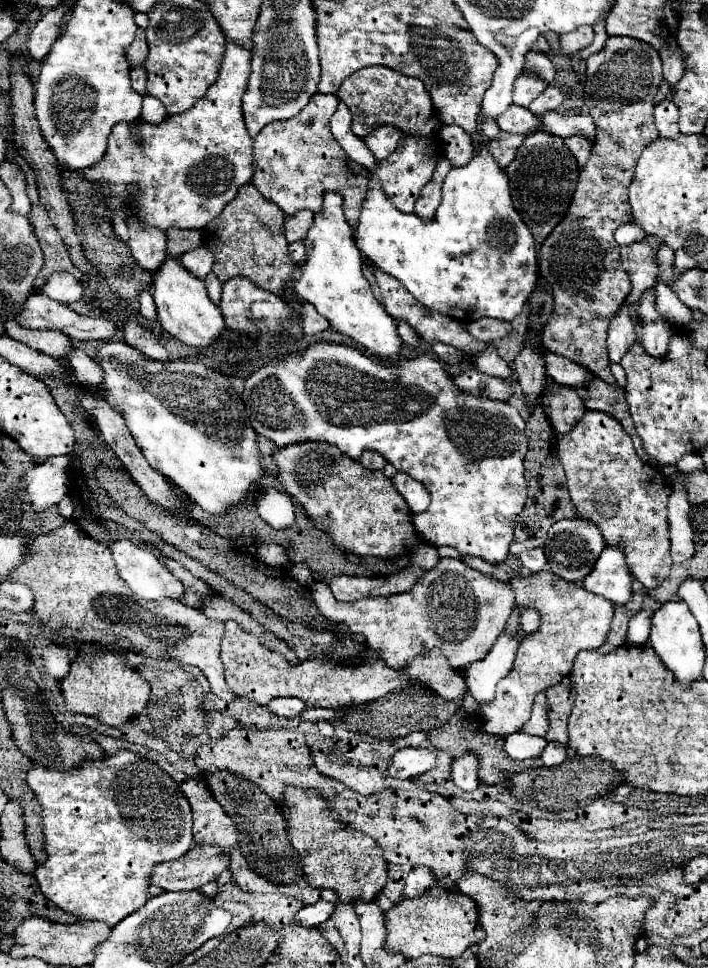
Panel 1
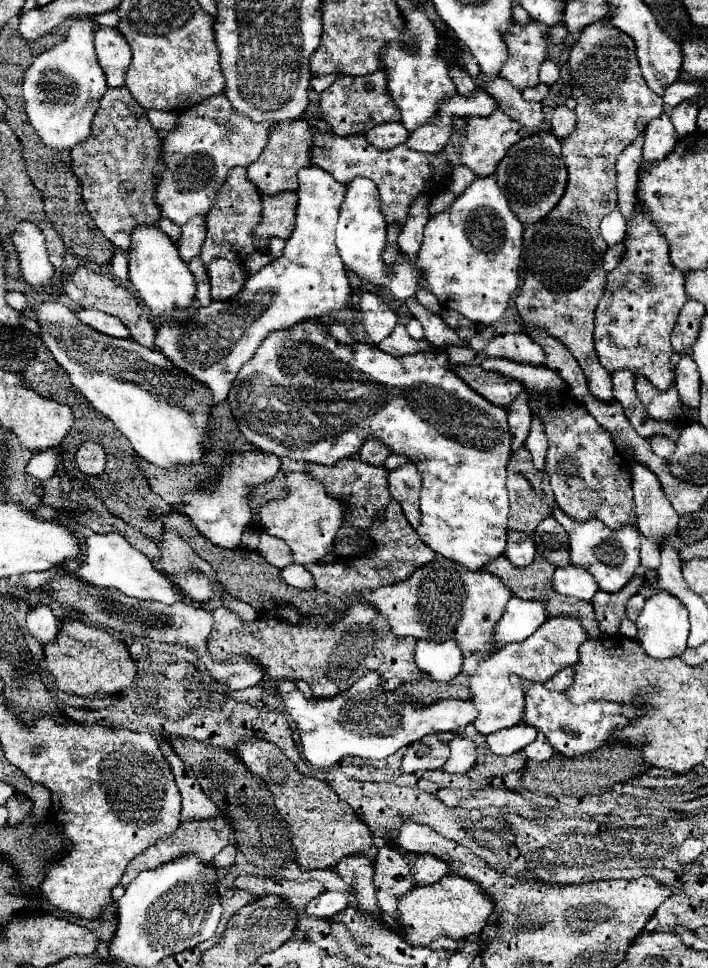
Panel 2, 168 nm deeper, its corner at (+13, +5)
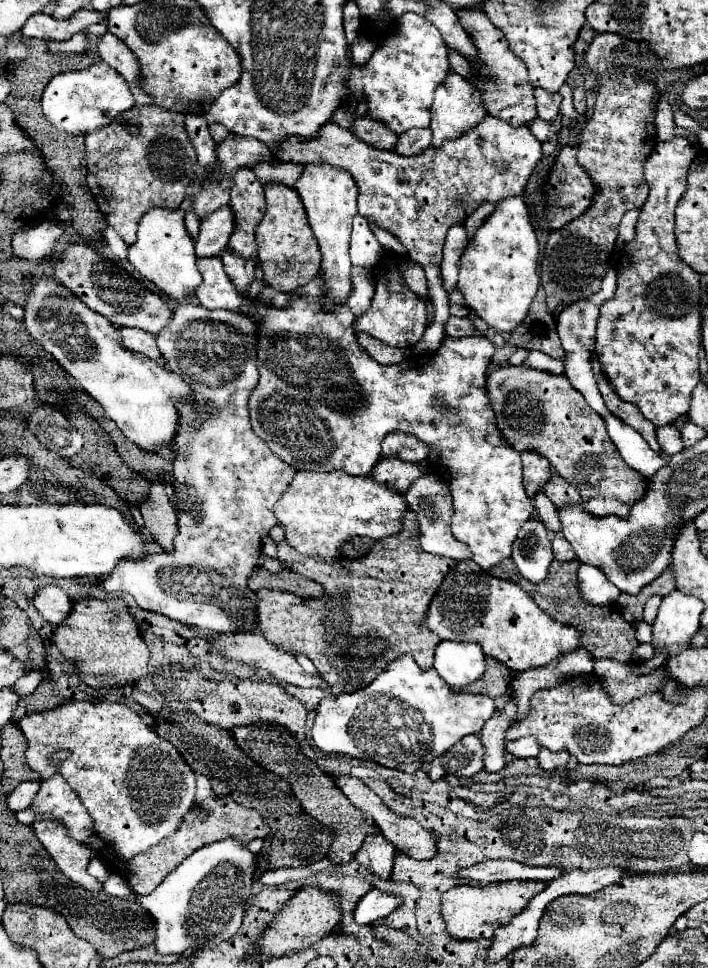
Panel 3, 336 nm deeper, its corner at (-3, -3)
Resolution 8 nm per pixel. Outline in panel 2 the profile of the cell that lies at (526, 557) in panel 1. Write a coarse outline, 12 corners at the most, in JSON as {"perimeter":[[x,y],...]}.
{"perimeter":[[510,532],[504,556],[516,568],[534,560],[534,538]]}

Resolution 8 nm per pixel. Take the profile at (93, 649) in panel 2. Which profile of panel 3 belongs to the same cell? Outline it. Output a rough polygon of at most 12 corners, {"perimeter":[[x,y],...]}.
{"perimeter":[[120,598],[76,600],[54,644],[92,688],[146,678]]}

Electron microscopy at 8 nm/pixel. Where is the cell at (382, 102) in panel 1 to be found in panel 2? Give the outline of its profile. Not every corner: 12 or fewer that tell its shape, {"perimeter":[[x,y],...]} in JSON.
{"perimeter":[[386,74],[340,76],[320,96],[336,136],[400,122]]}

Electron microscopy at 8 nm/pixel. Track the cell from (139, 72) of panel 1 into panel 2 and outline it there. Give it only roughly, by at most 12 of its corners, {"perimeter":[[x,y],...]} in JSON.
{"perimeter":[[108,88],[70,152],[86,210],[128,250],[162,216],[162,136]]}

